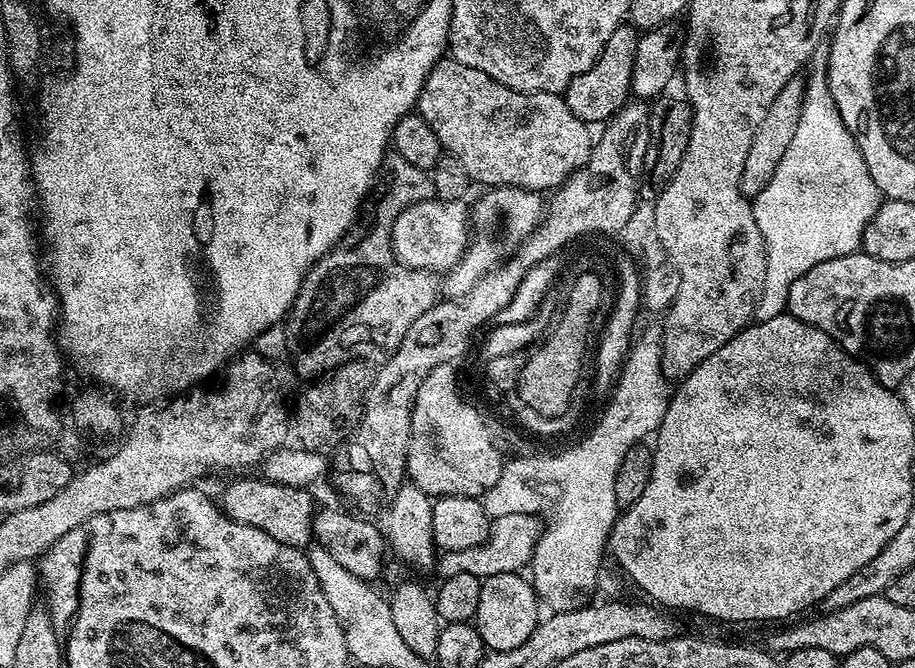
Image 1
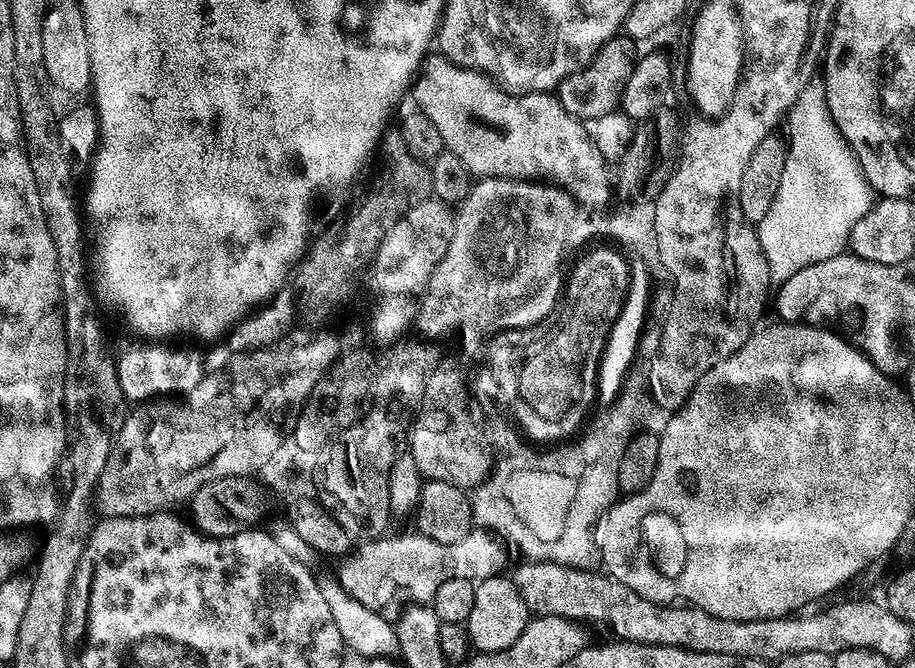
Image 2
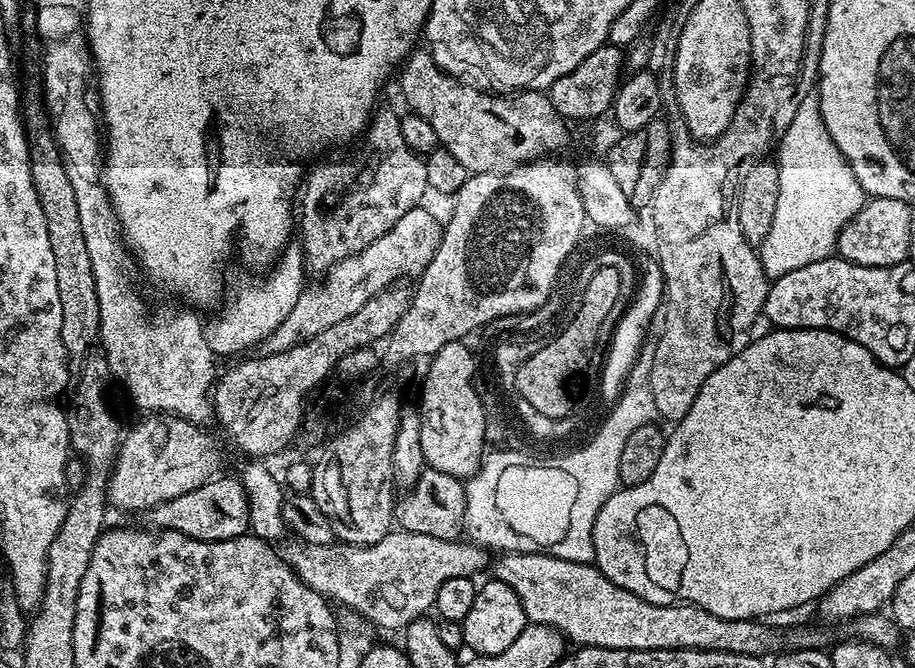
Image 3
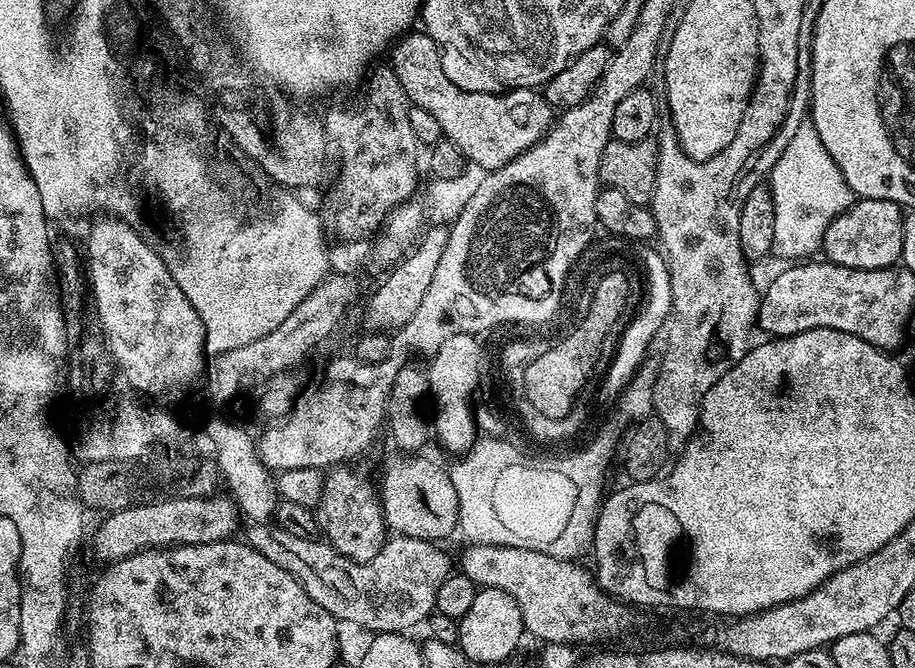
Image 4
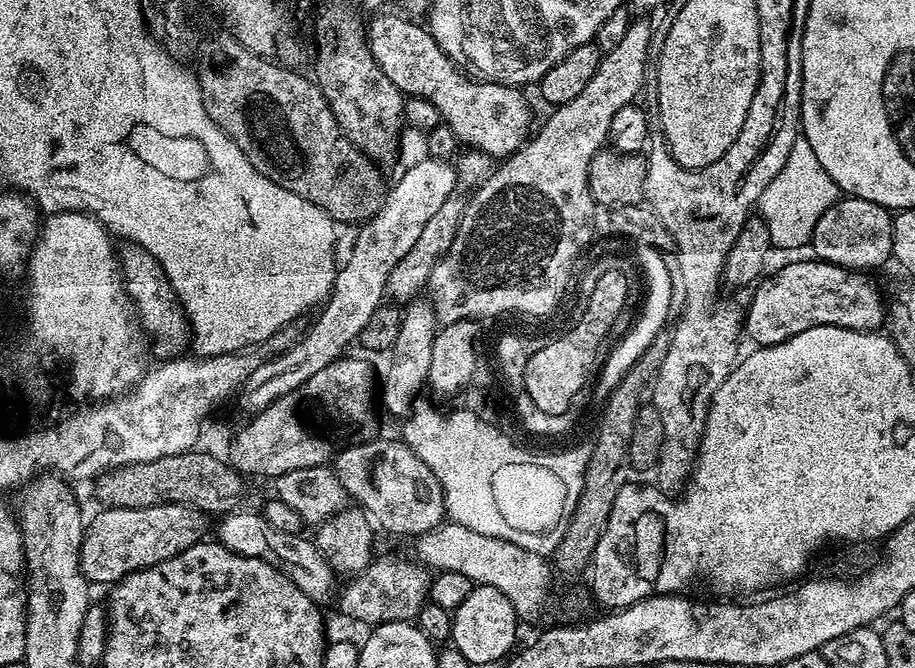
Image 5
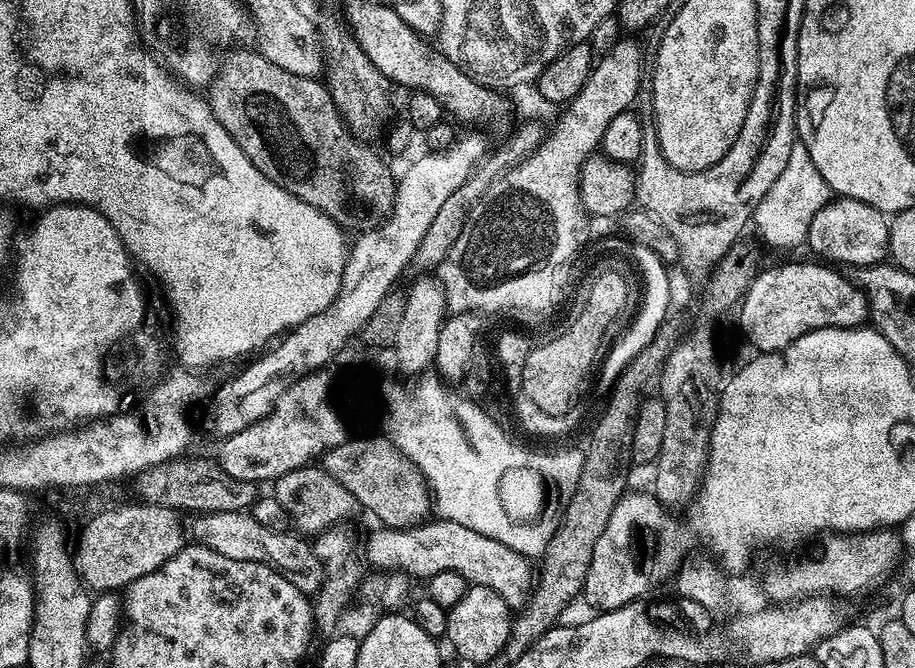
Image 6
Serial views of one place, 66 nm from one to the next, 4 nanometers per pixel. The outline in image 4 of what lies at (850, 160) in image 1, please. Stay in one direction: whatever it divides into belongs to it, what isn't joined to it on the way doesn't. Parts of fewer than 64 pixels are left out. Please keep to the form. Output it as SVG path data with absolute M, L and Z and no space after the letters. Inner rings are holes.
M810 122L798 126L794 138L790 138L790 146L782 150L778 162L772 167L770 173L770 187L774 198L774 246L772 252L780 255L784 262L800 262L811 252L819 253L824 243L826 226L830 226L833 218L843 212L850 203L848 183L842 178L838 166L822 146L816 133L816 127Z

